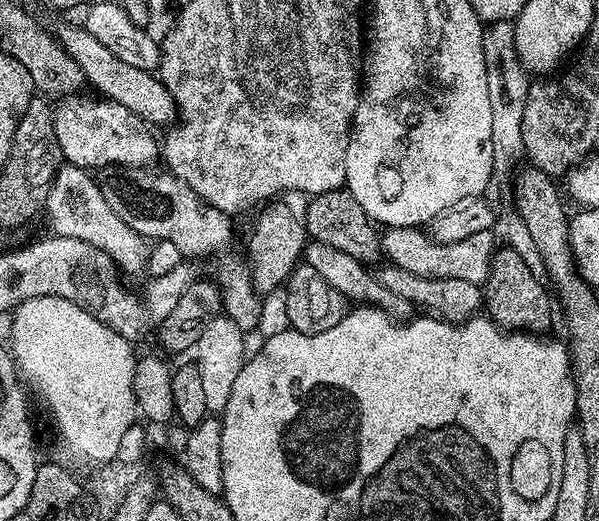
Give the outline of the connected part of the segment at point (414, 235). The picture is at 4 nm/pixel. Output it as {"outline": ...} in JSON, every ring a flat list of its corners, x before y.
{"outline":[[390,227,380,235,380,249,389,264,421,277,453,278,482,285,488,280,492,255,498,246,498,239,494,236,492,231,487,231,470,233,470,237,465,237,463,241,434,243,420,227]]}

